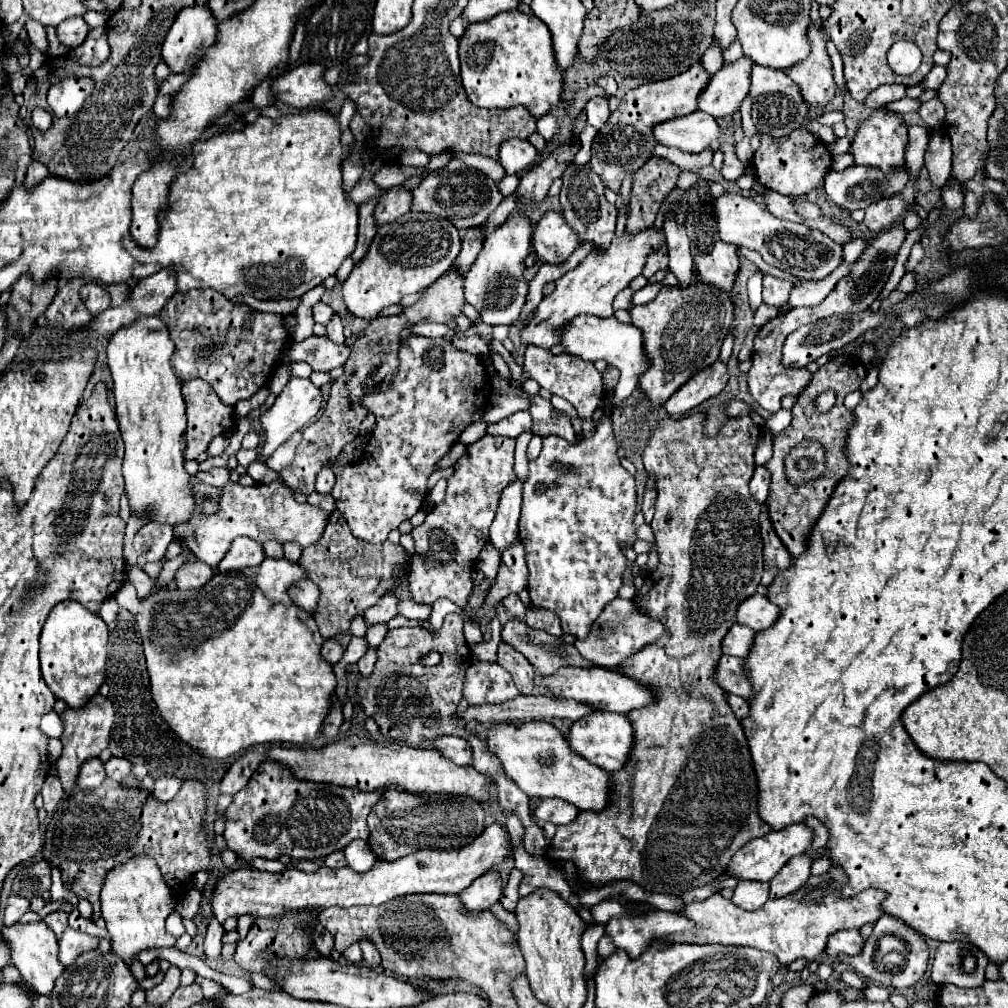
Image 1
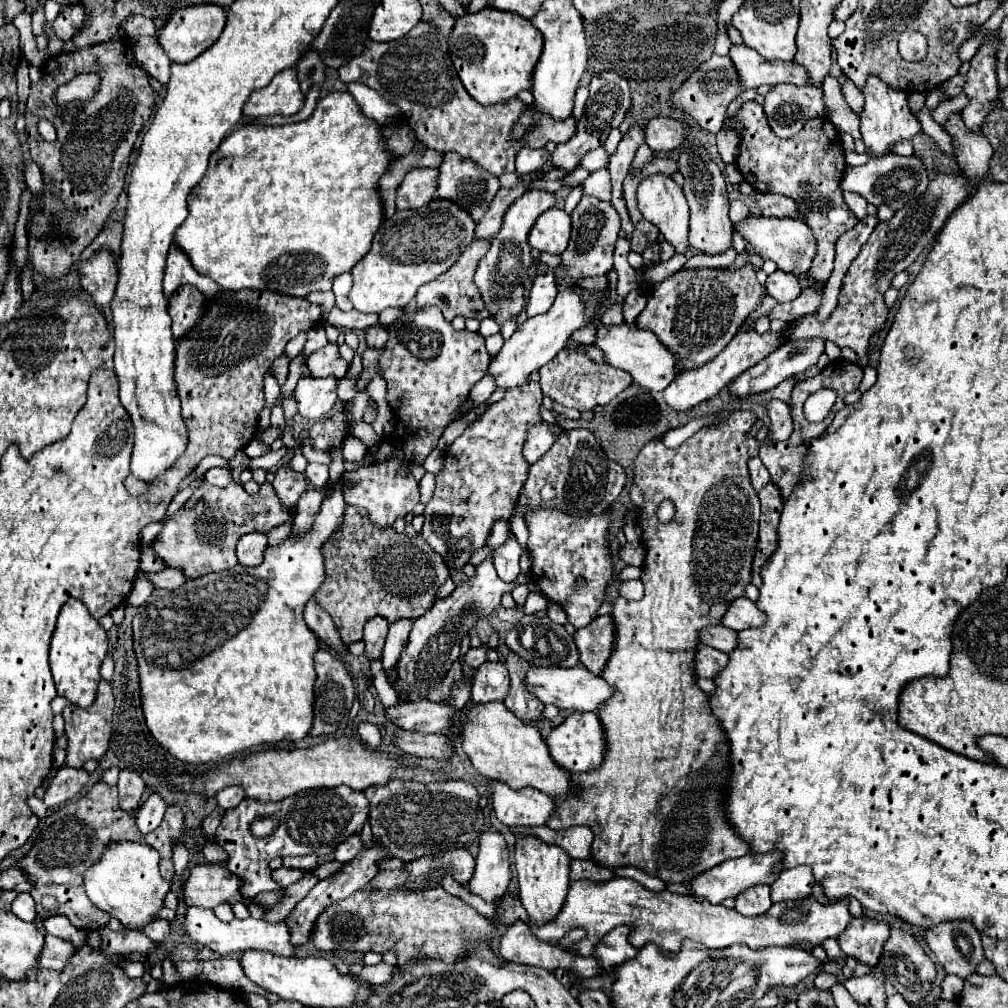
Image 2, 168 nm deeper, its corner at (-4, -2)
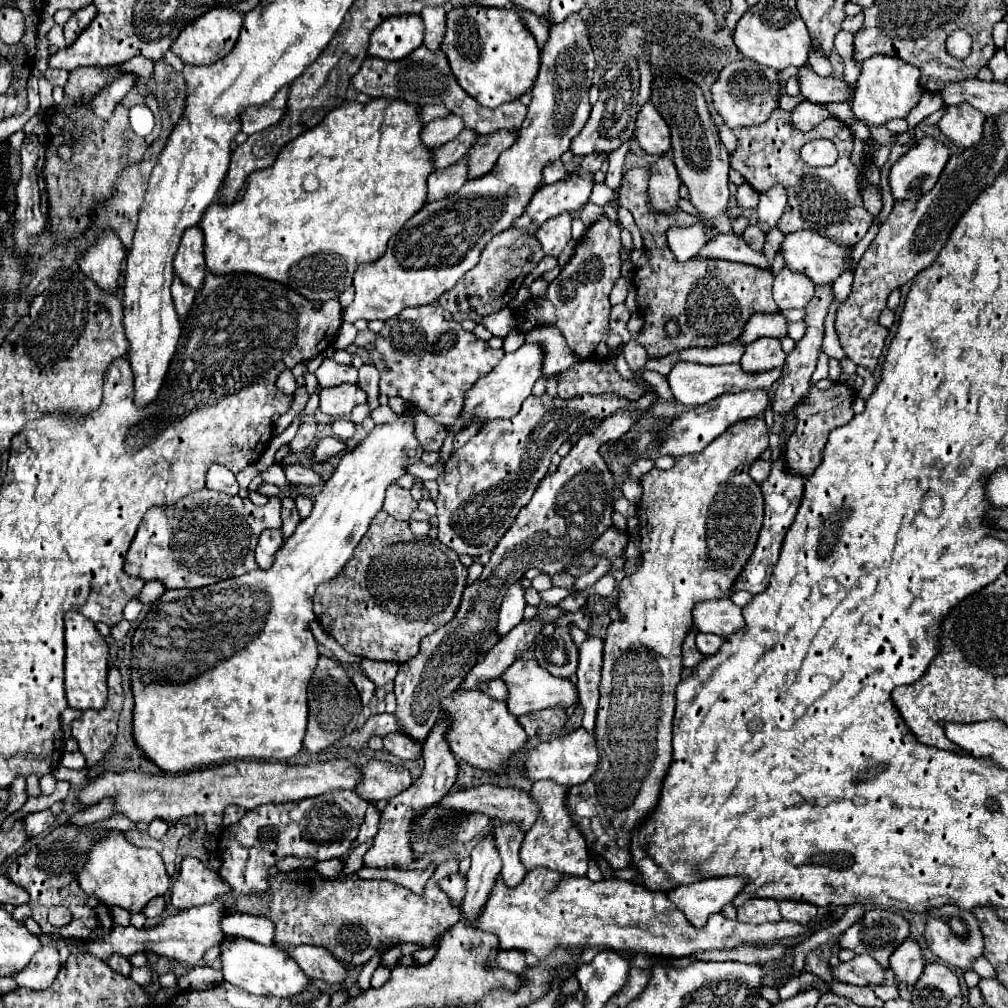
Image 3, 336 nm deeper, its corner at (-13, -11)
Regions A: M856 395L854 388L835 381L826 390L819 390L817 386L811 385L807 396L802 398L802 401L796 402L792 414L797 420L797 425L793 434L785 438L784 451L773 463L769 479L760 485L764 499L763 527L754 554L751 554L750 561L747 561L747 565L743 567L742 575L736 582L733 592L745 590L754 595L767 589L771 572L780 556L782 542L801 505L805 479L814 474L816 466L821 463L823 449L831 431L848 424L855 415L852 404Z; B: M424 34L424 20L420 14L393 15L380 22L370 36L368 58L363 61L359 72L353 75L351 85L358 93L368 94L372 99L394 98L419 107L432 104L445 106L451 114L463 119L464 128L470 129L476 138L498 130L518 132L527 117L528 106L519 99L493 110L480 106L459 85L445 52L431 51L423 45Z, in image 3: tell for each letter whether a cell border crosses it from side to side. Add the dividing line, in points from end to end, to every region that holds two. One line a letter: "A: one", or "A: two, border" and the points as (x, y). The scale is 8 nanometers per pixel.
A: two, border (781, 456), (783, 467), (788, 472), (798, 474), (804, 479)
B: two, border (422, 45), (396, 60), (376, 55), (368, 56)

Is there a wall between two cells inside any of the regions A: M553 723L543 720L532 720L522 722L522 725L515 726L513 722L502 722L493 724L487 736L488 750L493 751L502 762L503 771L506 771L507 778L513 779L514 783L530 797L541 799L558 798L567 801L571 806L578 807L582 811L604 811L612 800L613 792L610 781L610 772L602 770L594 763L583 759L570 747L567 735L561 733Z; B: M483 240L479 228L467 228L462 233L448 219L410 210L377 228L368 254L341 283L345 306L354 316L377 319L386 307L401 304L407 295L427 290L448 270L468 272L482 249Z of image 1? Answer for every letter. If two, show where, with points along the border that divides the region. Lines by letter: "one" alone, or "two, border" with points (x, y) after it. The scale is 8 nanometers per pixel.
A: one
B: two, border (462, 233), (460, 249), (453, 260), (451, 269)

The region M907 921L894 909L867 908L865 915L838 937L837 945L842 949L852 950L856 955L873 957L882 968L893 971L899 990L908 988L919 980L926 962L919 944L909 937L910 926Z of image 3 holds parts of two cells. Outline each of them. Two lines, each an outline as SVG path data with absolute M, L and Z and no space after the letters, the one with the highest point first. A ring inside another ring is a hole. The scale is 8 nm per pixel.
M867 908L865 915L838 937L837 945L842 949L852 950L856 955L869 955L882 968L887 968L891 954L910 935L910 926L907 921L900 912L894 911L894 909Z
M907 937L889 958L889 967L897 980L898 989L908 988L919 980L925 966L919 944Z

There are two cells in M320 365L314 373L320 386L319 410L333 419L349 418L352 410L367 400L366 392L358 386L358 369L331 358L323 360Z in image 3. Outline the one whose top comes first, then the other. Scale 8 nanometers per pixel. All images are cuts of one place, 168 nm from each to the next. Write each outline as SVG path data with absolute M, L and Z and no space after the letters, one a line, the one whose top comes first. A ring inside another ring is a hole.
M331 358L323 360L320 365L314 373L320 388L331 388L344 383L358 383L358 369L351 365L338 363Z
M358 383L320 388L318 396L319 410L333 419L349 418L352 410L367 400L366 392L358 386Z

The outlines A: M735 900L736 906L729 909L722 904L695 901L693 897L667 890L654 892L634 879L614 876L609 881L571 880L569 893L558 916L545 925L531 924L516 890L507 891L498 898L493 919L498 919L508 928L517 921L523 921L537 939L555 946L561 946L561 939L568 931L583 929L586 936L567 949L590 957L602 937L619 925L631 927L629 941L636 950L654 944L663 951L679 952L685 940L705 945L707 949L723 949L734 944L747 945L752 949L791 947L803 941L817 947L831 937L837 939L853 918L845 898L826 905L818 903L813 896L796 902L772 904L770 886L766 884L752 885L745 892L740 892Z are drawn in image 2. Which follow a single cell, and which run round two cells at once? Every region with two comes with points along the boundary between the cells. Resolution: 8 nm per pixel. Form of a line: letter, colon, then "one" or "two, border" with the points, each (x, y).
A: two, border (773, 904), (765, 913), (754, 916), (742, 914), (735, 908), (732, 908)

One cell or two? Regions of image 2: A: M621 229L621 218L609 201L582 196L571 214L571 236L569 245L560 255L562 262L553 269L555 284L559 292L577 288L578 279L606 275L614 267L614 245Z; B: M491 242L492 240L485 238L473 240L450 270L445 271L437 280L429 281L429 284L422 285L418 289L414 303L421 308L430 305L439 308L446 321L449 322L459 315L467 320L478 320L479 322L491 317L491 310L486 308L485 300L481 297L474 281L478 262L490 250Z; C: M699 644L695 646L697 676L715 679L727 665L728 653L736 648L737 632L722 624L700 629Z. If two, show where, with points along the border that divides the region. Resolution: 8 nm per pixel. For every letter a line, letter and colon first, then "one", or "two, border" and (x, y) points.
A: one
B: one
C: two, border (699, 642), (708, 644), (727, 654)

